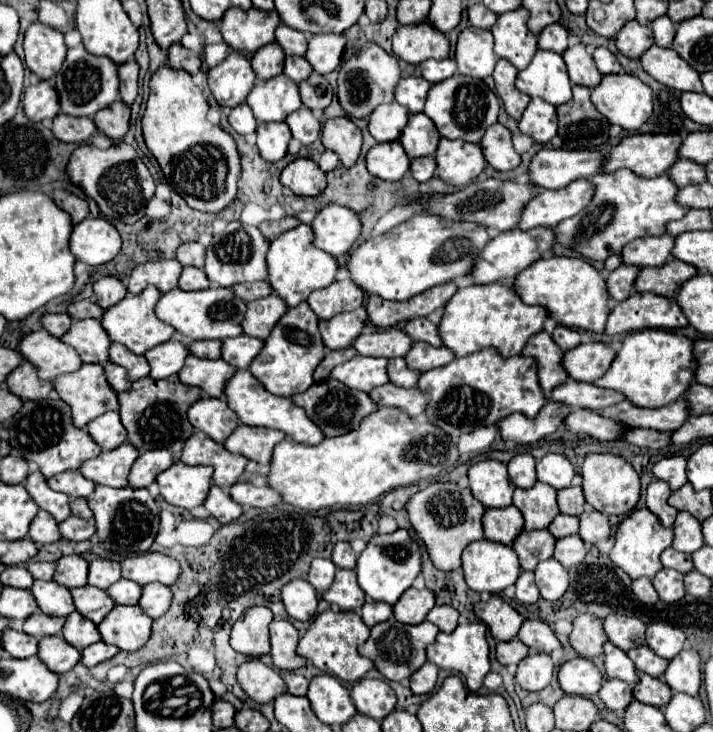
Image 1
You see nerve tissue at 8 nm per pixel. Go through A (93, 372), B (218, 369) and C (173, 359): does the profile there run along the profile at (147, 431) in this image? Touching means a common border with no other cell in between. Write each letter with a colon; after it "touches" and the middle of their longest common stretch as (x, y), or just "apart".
A: touches (118, 401)
B: touches (189, 385)
C: touches (162, 378)

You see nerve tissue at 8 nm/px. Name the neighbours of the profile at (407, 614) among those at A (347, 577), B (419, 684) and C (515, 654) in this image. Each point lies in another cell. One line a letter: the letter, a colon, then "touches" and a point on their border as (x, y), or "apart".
A: apart
B: apart
C: apart

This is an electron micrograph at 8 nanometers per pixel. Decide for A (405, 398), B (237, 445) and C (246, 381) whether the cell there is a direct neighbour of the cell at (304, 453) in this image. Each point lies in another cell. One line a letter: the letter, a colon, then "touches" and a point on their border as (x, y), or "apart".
A: touches (400, 409)
B: touches (276, 445)
C: touches (305, 443)

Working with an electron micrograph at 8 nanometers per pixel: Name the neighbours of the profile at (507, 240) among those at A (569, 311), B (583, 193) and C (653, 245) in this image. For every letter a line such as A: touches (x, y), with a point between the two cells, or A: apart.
A: touches (525, 267)
B: touches (523, 229)
C: apart

